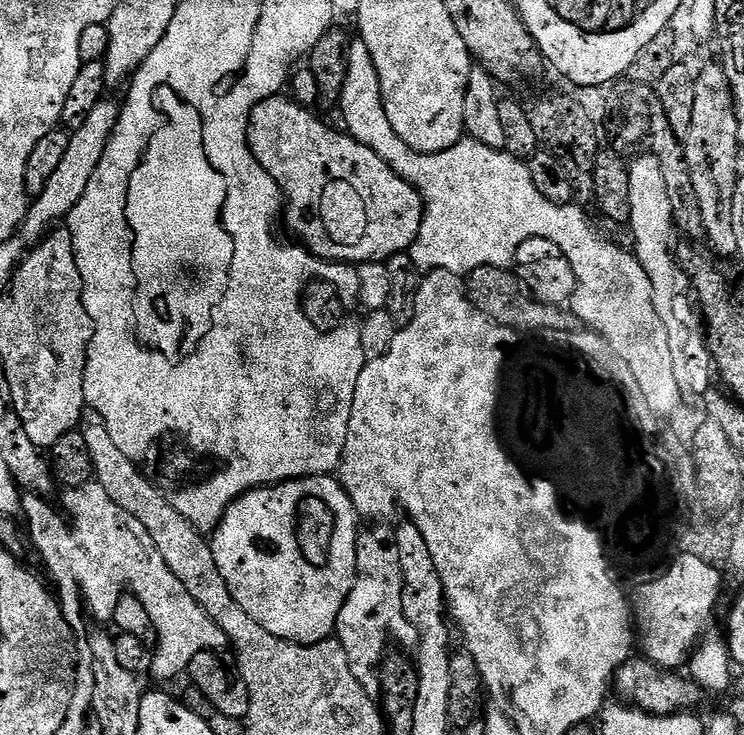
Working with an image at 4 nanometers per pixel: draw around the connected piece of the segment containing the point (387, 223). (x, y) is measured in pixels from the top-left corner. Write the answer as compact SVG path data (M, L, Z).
M277 94L266 98L261 104L254 105L252 115L248 118L248 145L256 161L264 167L266 174L270 174L270 178L274 178L274 182L280 188L282 220L288 223L289 230L297 236L293 237L303 247L307 248L313 256L318 256L320 259L329 262L349 262L348 260L356 260L355 262L379 261L381 258L396 256L400 252L408 252L418 238L418 230L422 226L422 218L424 217L424 201L420 199L420 193L411 184L407 184L389 164L382 162L382 158L378 158L378 154L374 154L374 150L362 146L362 142L358 142L354 137L348 135L347 131L323 124L312 111L311 107L298 104L287 95Z

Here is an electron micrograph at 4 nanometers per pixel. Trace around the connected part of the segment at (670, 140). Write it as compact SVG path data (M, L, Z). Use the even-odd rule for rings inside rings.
M632 84L629 87L628 97L624 104L632 111L632 116L636 120L620 120L616 128L624 132L616 140L615 147L624 150L627 144L644 143L647 151L662 166L662 175L666 178L666 190L670 190L670 206L672 207L672 218L677 229L680 228L688 236L703 237L704 227L702 226L702 214L698 210L698 198L694 194L694 186L690 182L690 170L686 166L684 157L684 145L681 137L672 128L668 116L664 112L662 102L657 98L655 91L647 84Z

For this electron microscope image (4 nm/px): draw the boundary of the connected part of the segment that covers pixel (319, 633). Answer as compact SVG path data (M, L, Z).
M335 475L326 476L302 476L298 480L285 480L282 484L273 484L271 486L261 486L252 488L233 502L226 510L226 514L220 519L220 524L216 531L211 533L210 543L214 562L226 578L226 586L230 594L234 594L234 602L262 626L270 634L274 634L283 640L289 640L295 644L317 644L323 640L329 639L336 631L336 621L340 618L340 611L350 594L350 590L356 585L356 538L358 535L358 517L356 507L350 502L344 487L340 485L339 479Z

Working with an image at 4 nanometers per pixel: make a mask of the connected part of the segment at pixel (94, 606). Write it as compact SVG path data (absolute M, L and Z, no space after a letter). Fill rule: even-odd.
M95 482L67 489L63 494L64 508L72 524L67 524L44 501L47 499L43 495L28 494L22 500L22 516L28 519L32 544L56 579L55 591L61 605L75 602L77 584L89 612L106 624L111 621L121 596L127 592L137 596L142 606L146 606L156 631L157 648L153 658L151 655L148 670L162 682L187 673L194 654L220 652L229 647L226 634L188 596L182 582L174 578L170 566L166 566L166 558L158 554L154 538L146 534L138 518L126 514Z

